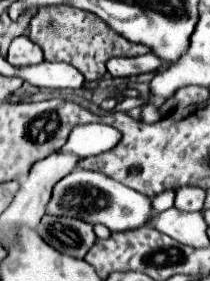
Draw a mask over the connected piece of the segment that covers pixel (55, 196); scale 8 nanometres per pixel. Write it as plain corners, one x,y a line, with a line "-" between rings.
74,169
70,175
66,175
56,183
46,213
58,217
82,219
92,225
104,223
110,231
128,231
128,229
150,225
154,217
154,207
152,207
152,197
140,195
138,191
120,185
110,177
104,177
102,173

